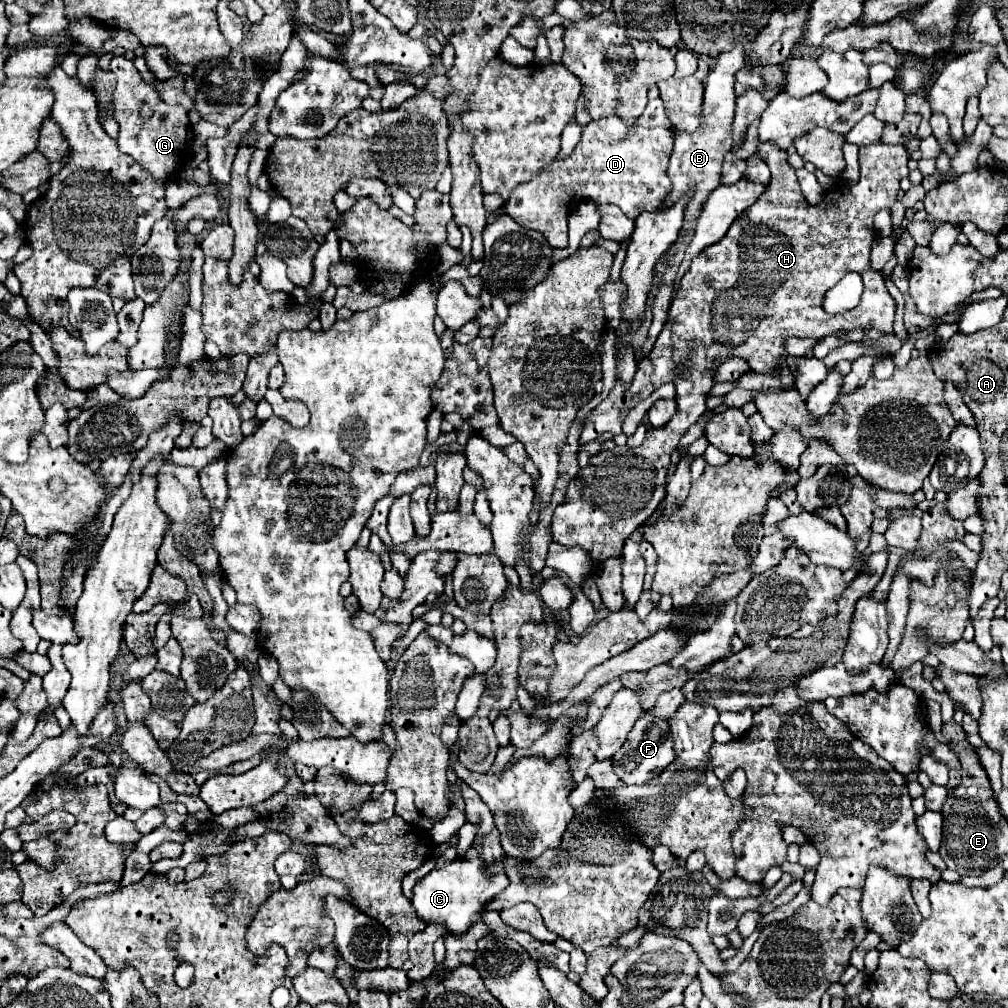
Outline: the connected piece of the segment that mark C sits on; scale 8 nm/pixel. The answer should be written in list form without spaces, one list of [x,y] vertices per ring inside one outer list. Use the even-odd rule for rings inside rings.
[[[497,828],[493,829],[483,839],[483,851],[475,853],[475,847],[469,849],[469,853],[463,859],[455,859],[443,869],[429,871],[421,883],[413,887],[413,907],[421,921],[427,925],[439,923],[443,925],[451,935],[463,935],[467,933],[475,923],[477,917],[485,911],[485,905],[507,887],[507,877],[503,873],[501,859],[505,857],[501,845],[500,833]]]

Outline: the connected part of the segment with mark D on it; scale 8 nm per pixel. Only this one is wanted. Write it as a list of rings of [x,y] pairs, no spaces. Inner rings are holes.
[[[609,115],[585,125],[583,137],[573,149],[571,155],[559,159],[555,157],[549,165],[545,165],[533,179],[519,183],[509,201],[503,205],[503,211],[521,227],[529,227],[533,231],[541,231],[553,247],[567,247],[567,219],[579,207],[581,201],[595,201],[597,205],[613,203],[637,219],[643,211],[661,209],[667,195],[671,193],[671,179],[667,175],[667,163],[673,149],[673,131],[669,129],[643,129],[643,127],[627,127],[617,115]]]

